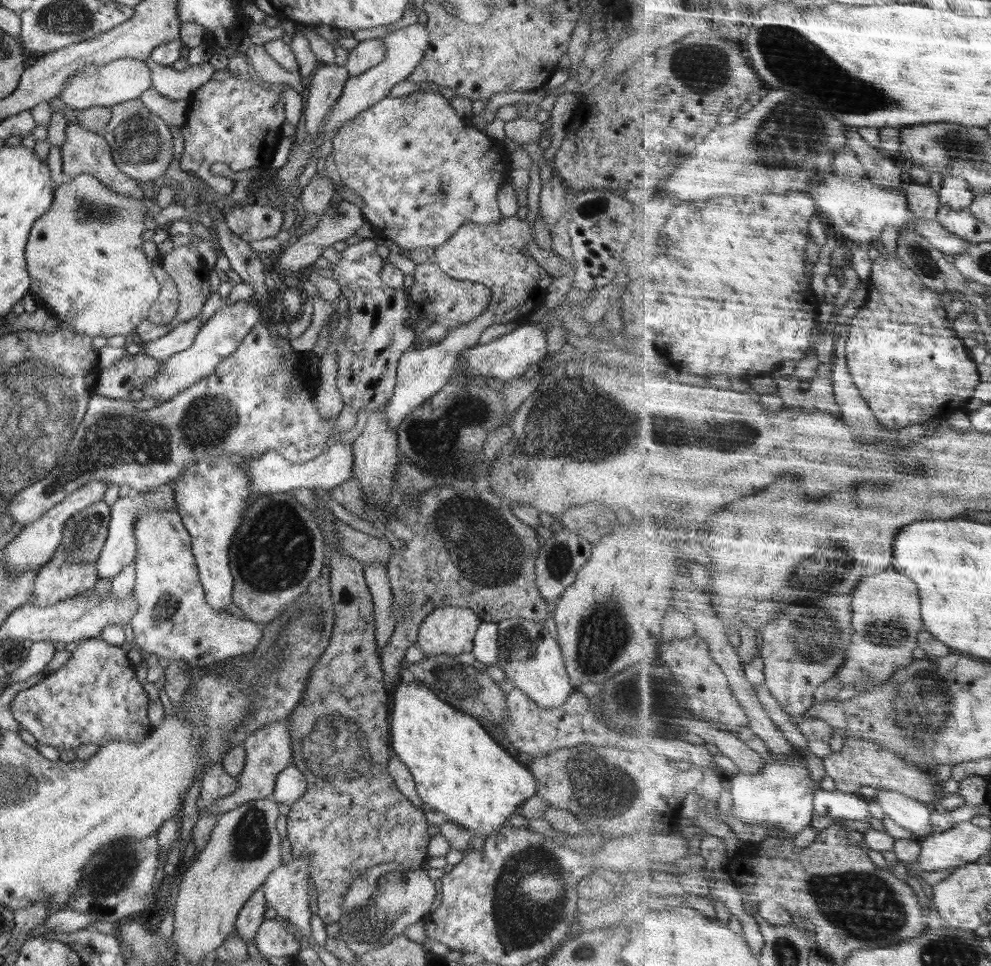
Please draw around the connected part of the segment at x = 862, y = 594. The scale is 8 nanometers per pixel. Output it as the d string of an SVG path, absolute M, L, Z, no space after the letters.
M894 567L860 582L853 595L853 627L856 632L853 645L848 648L849 660L835 674L835 678L842 682L843 687L863 694L891 680L901 668L918 660L914 658L914 650L918 650L918 642L922 642L926 626L922 620L918 584Z

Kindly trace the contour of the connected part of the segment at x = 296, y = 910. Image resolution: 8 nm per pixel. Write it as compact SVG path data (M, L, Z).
M293 858L292 863L281 863L273 870L260 888L263 890L266 907L273 908L279 916L288 919L292 924L298 926L303 937L311 939L311 918L310 899L308 896L308 885L306 879L311 878L309 871L309 860L305 858Z

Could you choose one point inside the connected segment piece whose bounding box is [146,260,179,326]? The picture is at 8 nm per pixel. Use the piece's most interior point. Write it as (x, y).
(166, 305)

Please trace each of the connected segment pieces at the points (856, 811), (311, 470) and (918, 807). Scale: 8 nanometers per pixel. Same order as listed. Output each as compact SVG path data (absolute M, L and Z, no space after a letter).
M817 790L815 811L835 818L867 820L872 818L870 799L857 793Z
M342 443L330 445L327 451L317 458L298 465L286 461L276 451L268 451L262 454L258 460L248 460L244 465L244 470L251 477L248 488L250 488L251 496L255 498L268 494L273 496L275 493L293 492L300 488L314 491L323 489L329 492L344 482L350 482L350 478L354 477L354 446L353 444Z
M881 789L876 797L885 814L898 824L913 830L916 835L930 837L934 834L930 808L925 803L903 792Z

